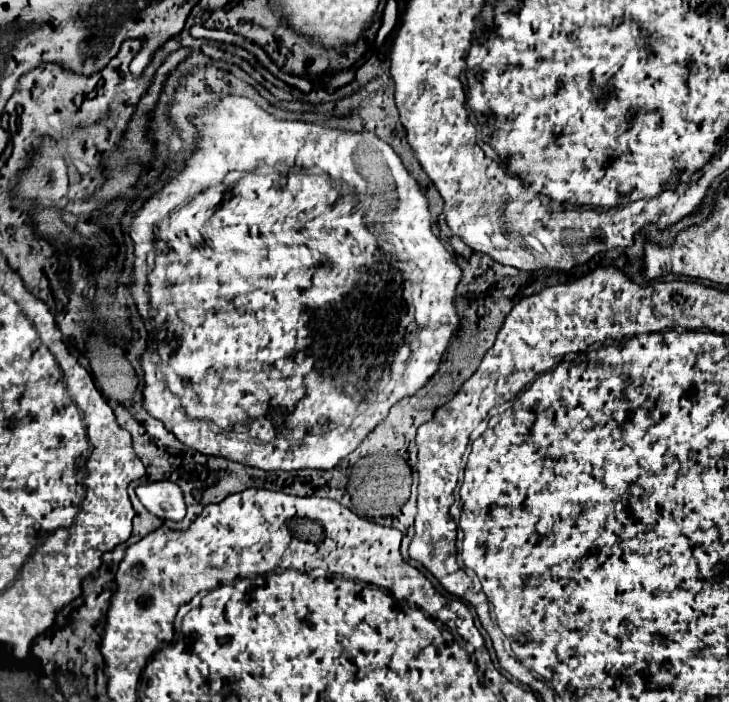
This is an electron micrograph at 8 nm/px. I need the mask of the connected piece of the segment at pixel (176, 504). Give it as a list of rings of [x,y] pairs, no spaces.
[[[170,480],[142,484],[136,488],[136,496],[150,514],[162,520],[180,522],[186,516],[186,504],[184,504],[182,490],[178,484]]]

